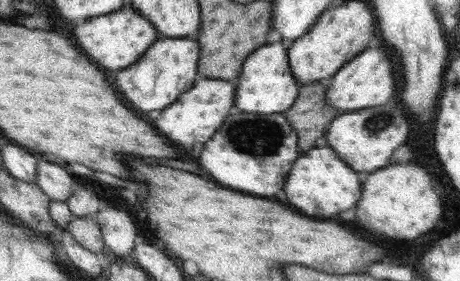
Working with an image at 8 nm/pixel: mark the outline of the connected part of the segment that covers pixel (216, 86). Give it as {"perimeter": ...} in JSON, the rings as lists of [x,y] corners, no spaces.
{"perimeter":[[[198,76],[193,86],[177,99],[177,104],[173,104],[173,108],[165,108],[165,112],[161,112],[161,116],[155,120],[155,126],[175,146],[193,148],[197,142],[207,142],[211,138],[211,134],[228,118],[235,102],[235,81]]]}

